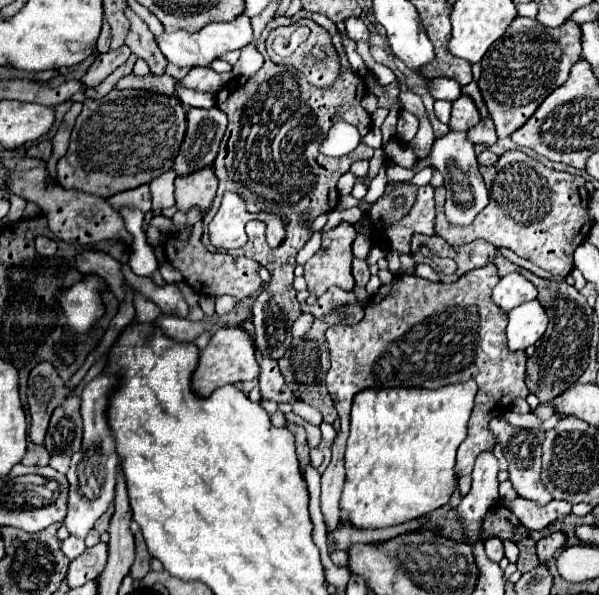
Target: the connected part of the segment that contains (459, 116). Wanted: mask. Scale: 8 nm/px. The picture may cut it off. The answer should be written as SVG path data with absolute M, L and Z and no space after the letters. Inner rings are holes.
M461 95L457 101L453 101L453 111L449 121L451 131L469 131L473 125L477 125L477 121L479 121L479 113L471 97Z

